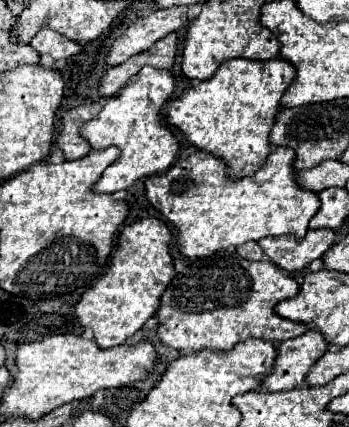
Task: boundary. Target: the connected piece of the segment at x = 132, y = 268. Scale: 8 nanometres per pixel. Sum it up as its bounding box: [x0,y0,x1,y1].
[75,218,175,348]

